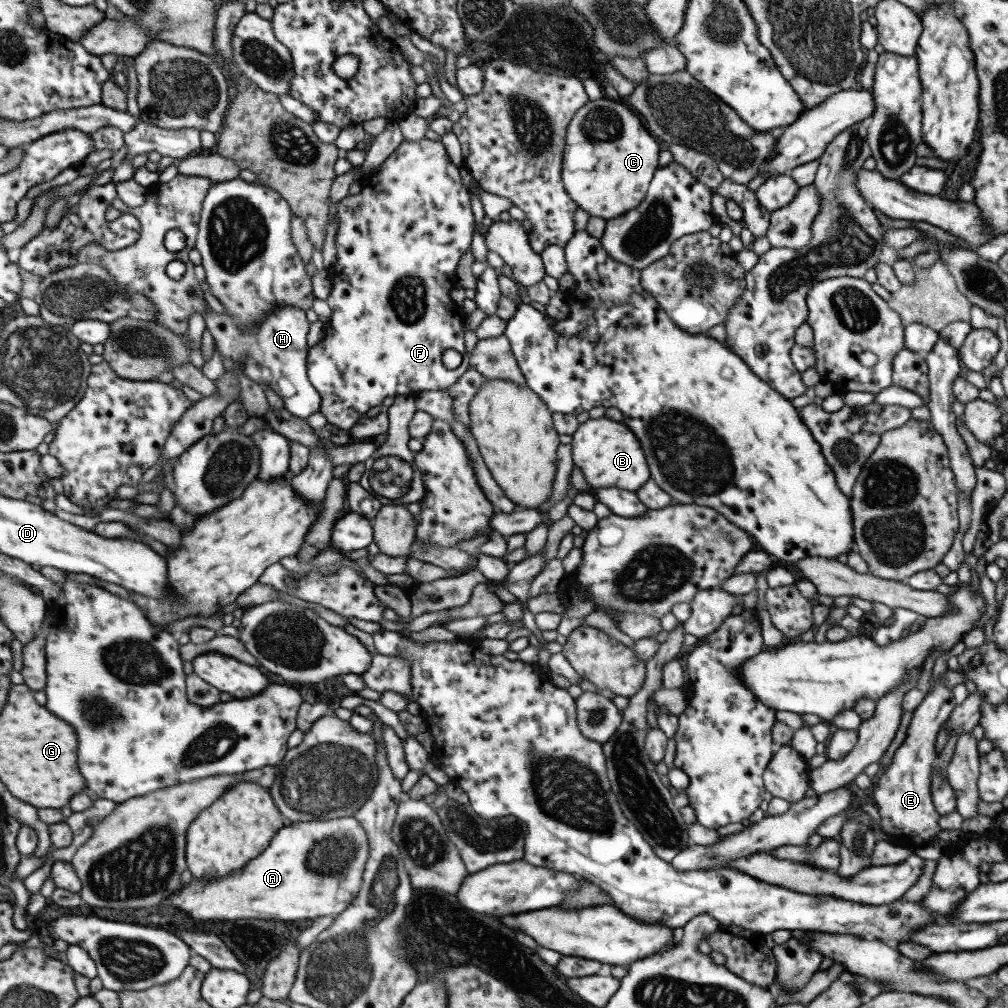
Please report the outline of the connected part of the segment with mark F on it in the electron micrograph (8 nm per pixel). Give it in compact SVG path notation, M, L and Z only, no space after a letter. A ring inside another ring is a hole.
M404 140L398 148L386 158L380 169L369 178L364 179L361 192L349 194L347 198L338 204L337 230L336 230L336 261L328 268L330 281L332 282L332 292L326 302L332 309L332 315L326 324L326 333L322 340L316 345L309 347L307 375L309 381L322 397L320 412L326 416L328 423L339 429L349 431L360 419L365 418L365 414L372 413L382 408L382 400L386 396L402 396L415 394L420 390L442 390L446 391L458 378L469 368L469 353L465 346L465 334L463 327L467 315L462 306L456 305L450 297L450 291L459 285L456 268L466 250L472 246L472 238L475 232L475 218L472 212L472 202L469 190L464 188L460 168L452 163L446 148L442 142L436 140L423 140L418 142L407 142ZM445 350L456 350L462 355L461 364L455 369L448 369L442 362L442 354Z

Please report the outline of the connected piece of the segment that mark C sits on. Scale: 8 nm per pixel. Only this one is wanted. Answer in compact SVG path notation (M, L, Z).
M605 97L588 101L568 123L565 142L561 178L566 193L575 200L579 208L591 216L610 220L640 206L658 168L660 144L642 126L640 116L634 114L632 108L622 101L617 102Z

